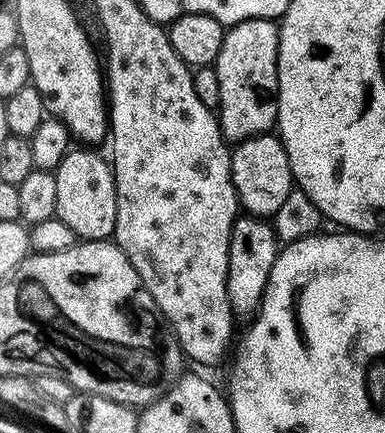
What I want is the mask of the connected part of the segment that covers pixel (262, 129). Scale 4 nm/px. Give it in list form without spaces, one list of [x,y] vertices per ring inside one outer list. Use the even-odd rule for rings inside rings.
[[[255,17],[254,19],[246,19],[238,22],[237,25],[227,26],[224,38],[222,39],[222,47],[216,56],[214,68],[218,79],[218,120],[220,123],[220,130],[224,136],[225,141],[229,143],[237,143],[244,141],[248,137],[258,136],[260,134],[267,134],[269,130],[276,124],[276,63],[278,61],[278,39],[280,38],[280,26],[275,20],[266,17]]]

